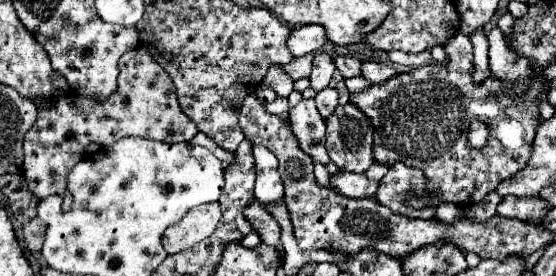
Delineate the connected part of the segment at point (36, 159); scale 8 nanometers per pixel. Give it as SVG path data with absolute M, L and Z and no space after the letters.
M134 48L126 52L118 60L120 76L118 76L118 90L106 100L106 102L94 102L88 98L72 98L68 94L64 100L58 100L56 106L44 110L38 110L38 120L30 132L26 132L24 138L24 176L28 182L28 188L34 196L46 198L50 194L62 194L66 186L66 174L68 170L84 158L84 148L90 142L96 142L98 146L110 146L116 140L124 136L140 136L150 140L162 140L162 142L188 142L196 132L196 124L182 112L178 100L176 100L176 88L166 74L166 70L150 56L148 48Z

